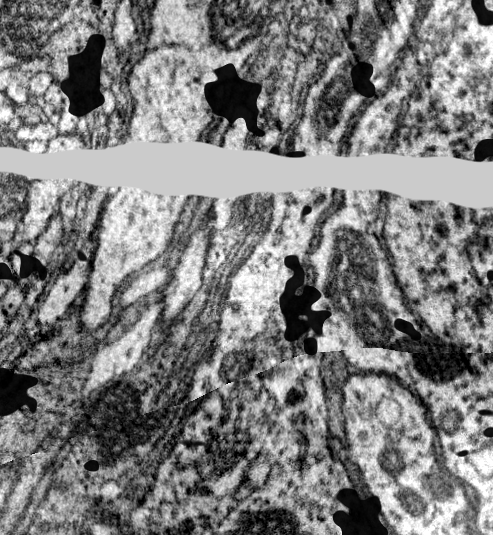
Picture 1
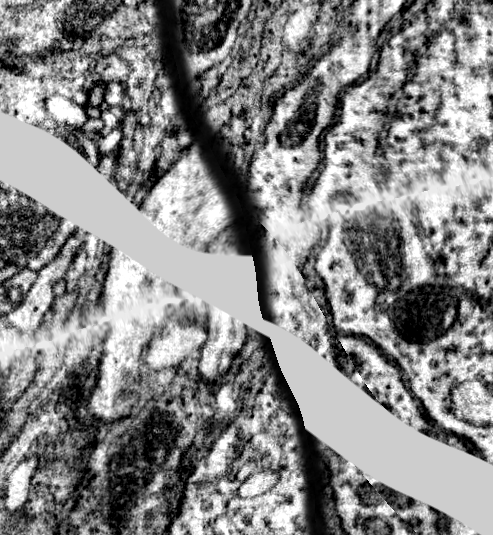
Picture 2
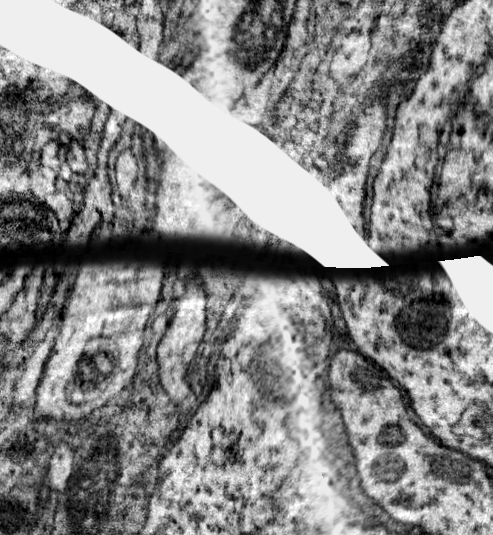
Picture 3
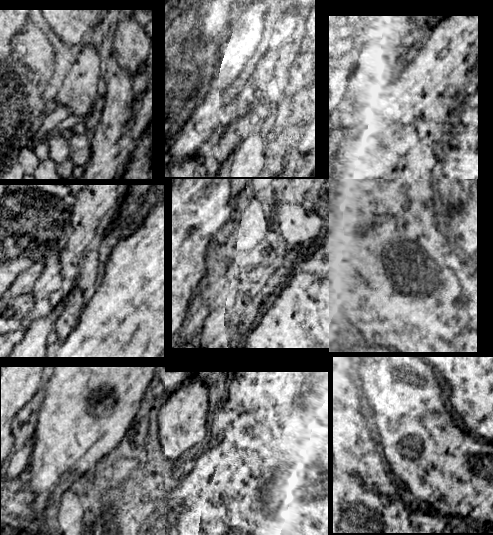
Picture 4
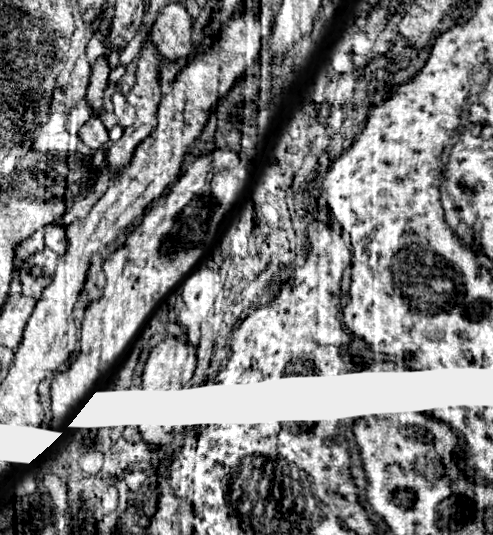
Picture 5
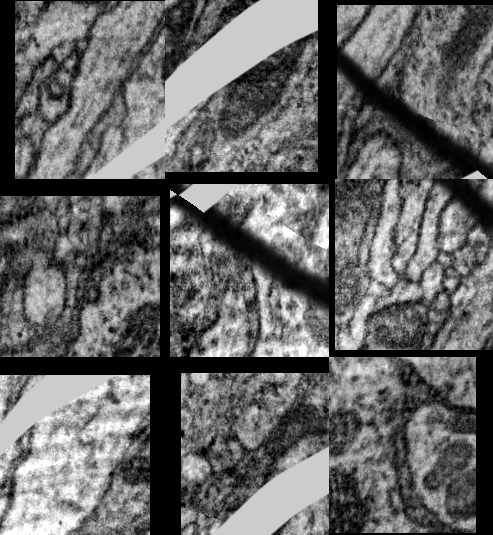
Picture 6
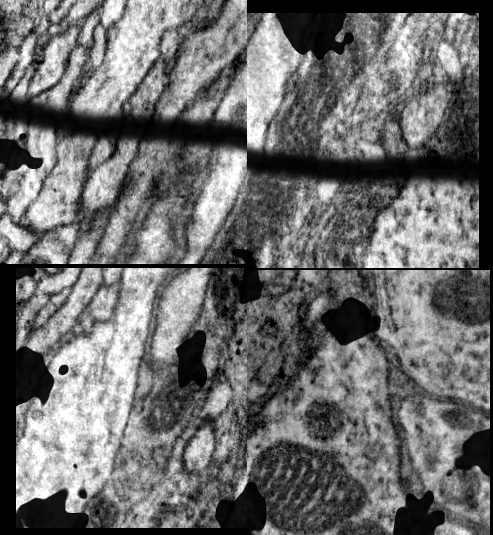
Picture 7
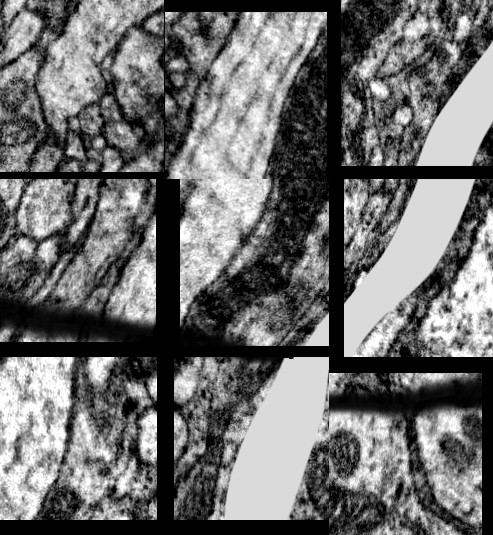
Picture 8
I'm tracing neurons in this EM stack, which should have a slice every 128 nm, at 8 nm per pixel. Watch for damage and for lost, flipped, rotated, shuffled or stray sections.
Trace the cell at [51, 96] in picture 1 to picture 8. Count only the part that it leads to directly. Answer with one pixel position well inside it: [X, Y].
[121, 136]

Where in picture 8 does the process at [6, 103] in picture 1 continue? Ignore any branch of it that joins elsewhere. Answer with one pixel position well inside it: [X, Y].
[74, 149]

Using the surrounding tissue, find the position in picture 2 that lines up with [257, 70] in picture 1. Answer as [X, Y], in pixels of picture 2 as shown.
[221, 68]

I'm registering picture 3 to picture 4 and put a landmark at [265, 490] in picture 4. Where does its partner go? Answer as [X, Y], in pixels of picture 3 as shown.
[249, 505]

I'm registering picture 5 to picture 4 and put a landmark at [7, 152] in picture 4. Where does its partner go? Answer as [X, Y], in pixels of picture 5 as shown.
[38, 107]

